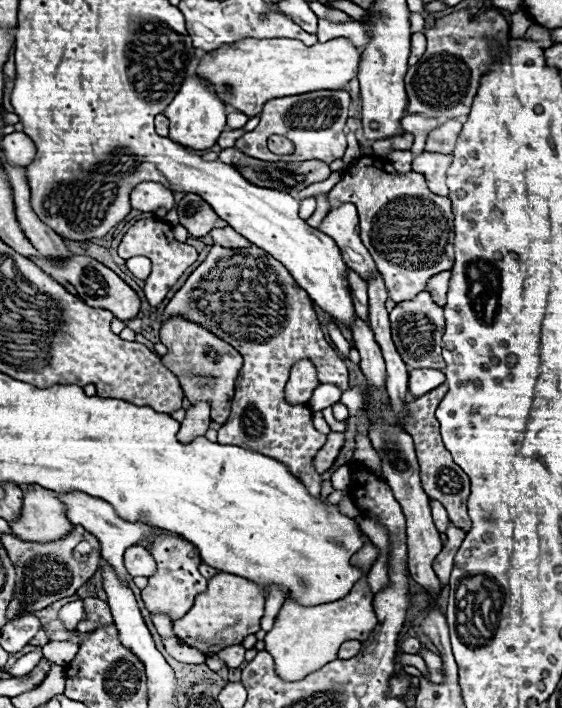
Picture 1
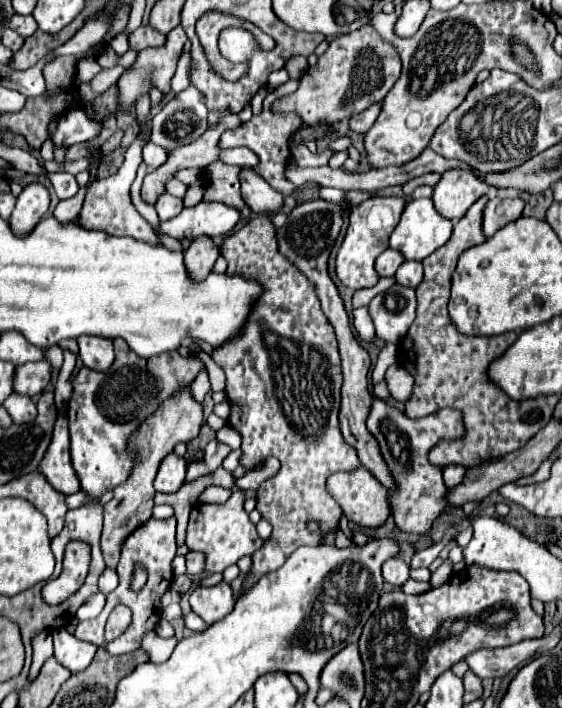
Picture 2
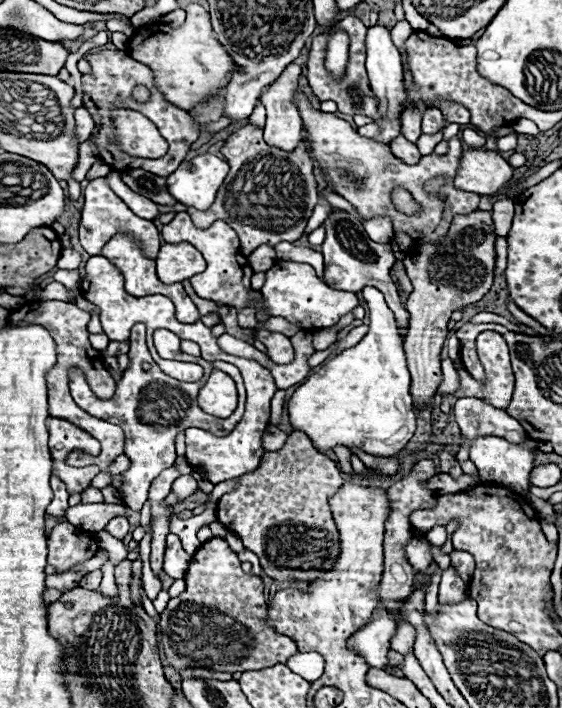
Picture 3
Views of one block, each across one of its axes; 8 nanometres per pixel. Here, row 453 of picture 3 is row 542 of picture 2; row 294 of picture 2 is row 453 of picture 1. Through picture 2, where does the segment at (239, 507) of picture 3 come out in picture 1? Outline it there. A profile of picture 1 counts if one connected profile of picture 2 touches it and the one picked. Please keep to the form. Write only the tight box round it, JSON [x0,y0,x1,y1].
[162,244,348,496]

